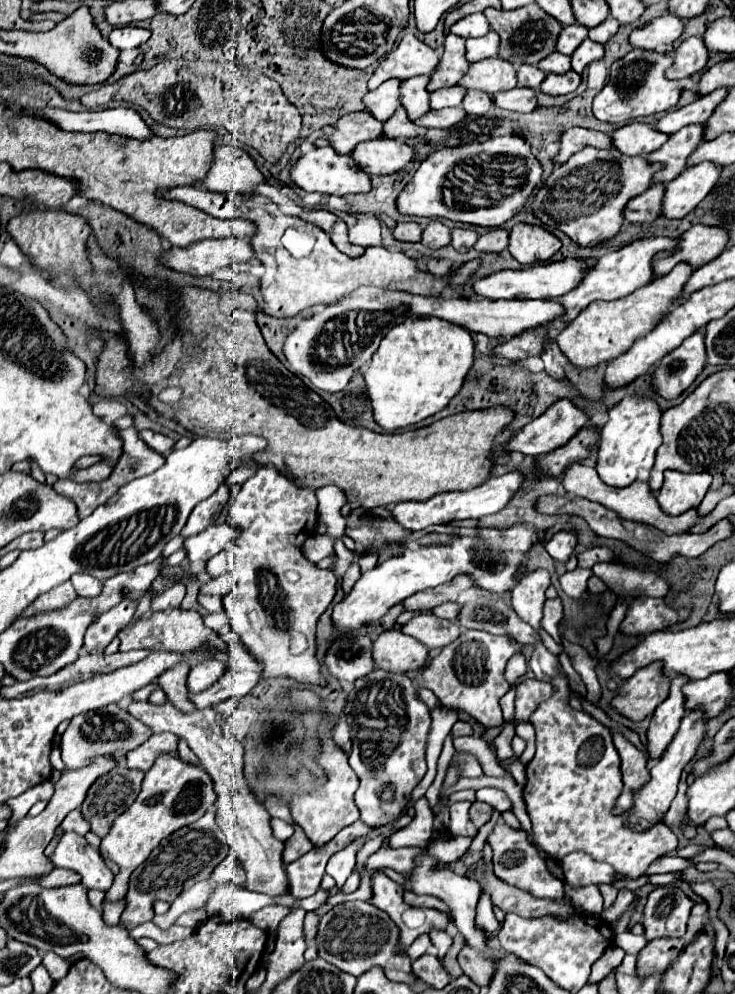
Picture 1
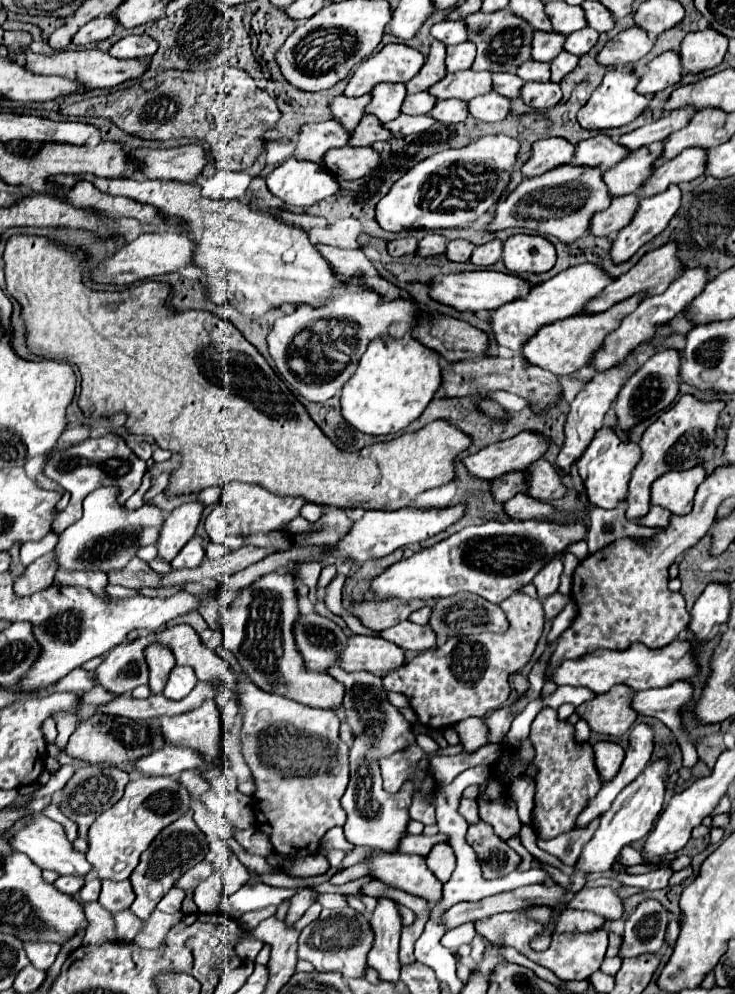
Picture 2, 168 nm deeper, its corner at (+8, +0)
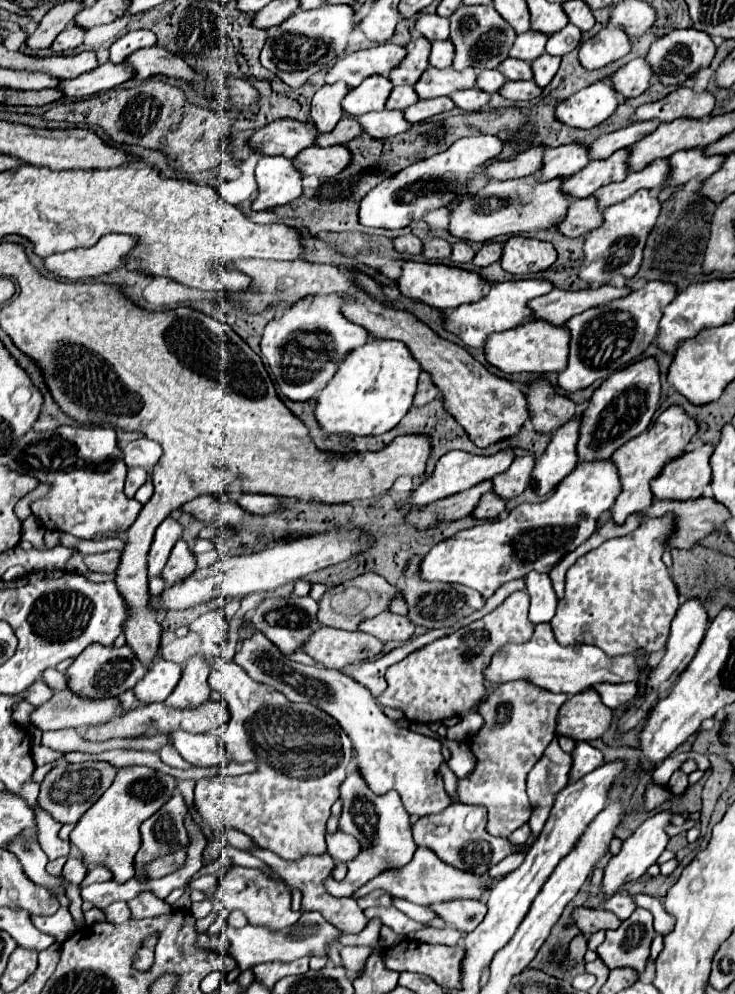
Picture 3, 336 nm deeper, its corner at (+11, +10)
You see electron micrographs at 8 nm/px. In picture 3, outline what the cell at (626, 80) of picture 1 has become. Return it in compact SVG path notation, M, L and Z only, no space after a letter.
M602 79L558 103L554 115L568 127L590 129L606 121L616 111L616 107L618 93L612 89L610 79Z

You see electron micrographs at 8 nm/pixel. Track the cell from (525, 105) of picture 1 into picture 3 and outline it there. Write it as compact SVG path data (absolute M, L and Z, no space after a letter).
M472 87L472 89L466 89L466 91L456 91L450 95L450 99L454 101L454 105L462 111L480 111L488 99L490 99L490 93L480 93L480 89Z

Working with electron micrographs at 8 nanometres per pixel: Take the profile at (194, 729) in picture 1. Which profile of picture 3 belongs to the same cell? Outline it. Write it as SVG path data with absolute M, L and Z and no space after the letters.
M202 653L190 657L182 669L182 677L176 689L170 693L170 697L164 703L176 709L188 709L206 703L206 699L210 699L208 683L210 664L211 661Z

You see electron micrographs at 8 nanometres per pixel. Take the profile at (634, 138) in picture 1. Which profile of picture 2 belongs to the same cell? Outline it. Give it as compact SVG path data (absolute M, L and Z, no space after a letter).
M597 133L595 137L589 137L581 143L577 143L577 151L575 151L575 157L571 163L601 167L605 171L605 169L615 167L619 161L627 159L629 155L631 155L631 151L625 145L613 141L605 133Z

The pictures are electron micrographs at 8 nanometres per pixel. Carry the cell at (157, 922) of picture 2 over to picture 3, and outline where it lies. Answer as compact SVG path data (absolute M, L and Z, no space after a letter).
M112 903L112 905L104 907L102 911L106 915L106 921L110 921L110 923L122 923L122 921L128 921L130 919L128 905L126 903Z

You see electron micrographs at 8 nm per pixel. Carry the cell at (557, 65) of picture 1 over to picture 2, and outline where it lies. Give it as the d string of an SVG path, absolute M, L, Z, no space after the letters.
M529 59L527 63L523 63L523 65L517 69L517 75L519 75L523 81L549 81L549 79L551 79L551 65Z

